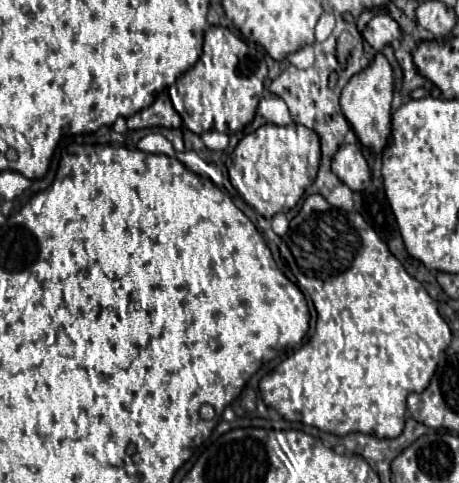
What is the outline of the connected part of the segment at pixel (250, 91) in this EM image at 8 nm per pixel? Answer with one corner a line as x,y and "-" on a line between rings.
210,27
204,37
204,53
196,61
192,69
188,69
180,79
168,89
173,107
182,118
184,127
197,135
215,129
220,132
235,132
246,125
252,123
256,115
256,107
262,99
262,89
264,89
264,79
268,77
268,67
264,61
264,55
246,45
240,37
236,37
230,29
226,27

